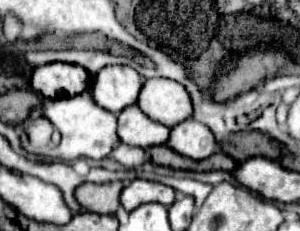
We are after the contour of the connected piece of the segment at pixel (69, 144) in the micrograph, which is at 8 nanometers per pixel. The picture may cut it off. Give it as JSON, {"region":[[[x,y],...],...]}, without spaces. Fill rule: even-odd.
{"region":[[[83,92],[81,96],[73,96],[69,100],[45,100],[45,108],[41,112],[45,112],[45,118],[51,124],[55,124],[55,128],[61,134],[61,142],[47,152],[53,158],[75,160],[85,156],[85,158],[101,160],[101,158],[109,158],[111,152],[121,144],[117,136],[117,114],[101,108],[87,92]]]}

